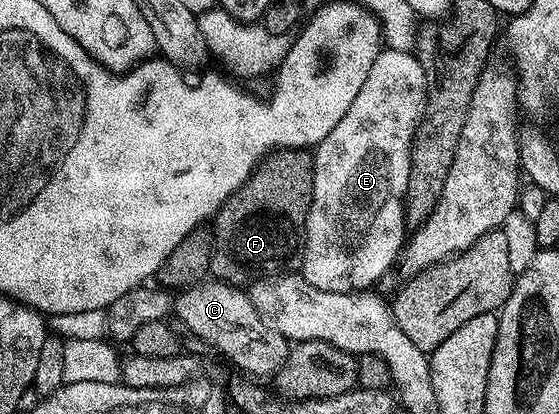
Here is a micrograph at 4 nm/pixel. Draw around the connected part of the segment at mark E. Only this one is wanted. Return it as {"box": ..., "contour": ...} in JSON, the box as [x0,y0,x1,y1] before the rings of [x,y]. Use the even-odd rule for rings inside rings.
{"box":[301,47,427,292],"contour":[[[384,47],[380,51],[377,62],[373,62],[373,67],[369,69],[369,78],[365,78],[361,91],[357,93],[357,98],[353,98],[349,110],[345,110],[345,118],[341,118],[341,122],[337,122],[337,126],[333,126],[333,130],[329,130],[329,134],[325,134],[323,141],[315,145],[313,149],[315,162],[313,198],[311,199],[311,209],[307,215],[307,245],[301,269],[301,274],[305,278],[305,282],[309,282],[309,286],[317,286],[317,290],[329,290],[330,292],[362,292],[375,286],[371,284],[377,283],[387,271],[391,272],[396,267],[400,252],[404,249],[405,241],[409,236],[405,201],[409,186],[409,170],[411,169],[411,143],[415,137],[415,127],[423,119],[426,105],[427,83],[420,57],[409,52]]]}

